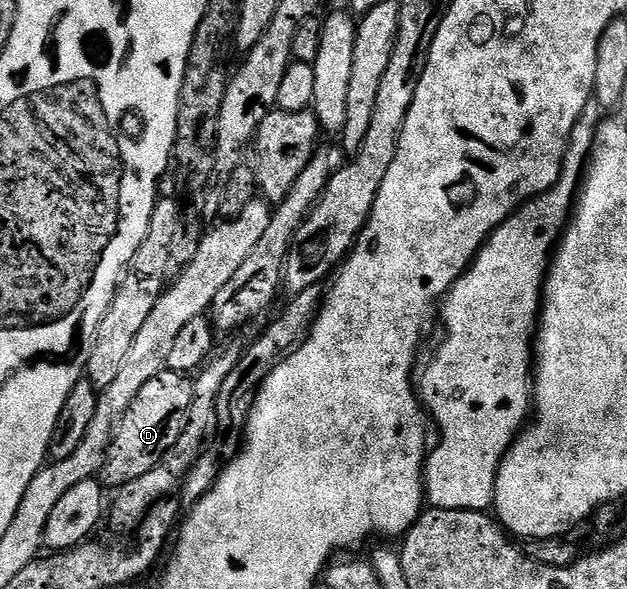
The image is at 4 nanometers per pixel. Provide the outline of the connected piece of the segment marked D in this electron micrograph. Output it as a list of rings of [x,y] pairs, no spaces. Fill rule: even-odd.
[[[167,369],[146,381],[104,454],[98,478],[105,488],[119,489],[135,481],[142,473],[154,469],[154,465],[174,449],[174,441],[178,441],[182,429],[186,429],[190,405],[194,401],[192,384],[193,380],[187,374]]]

